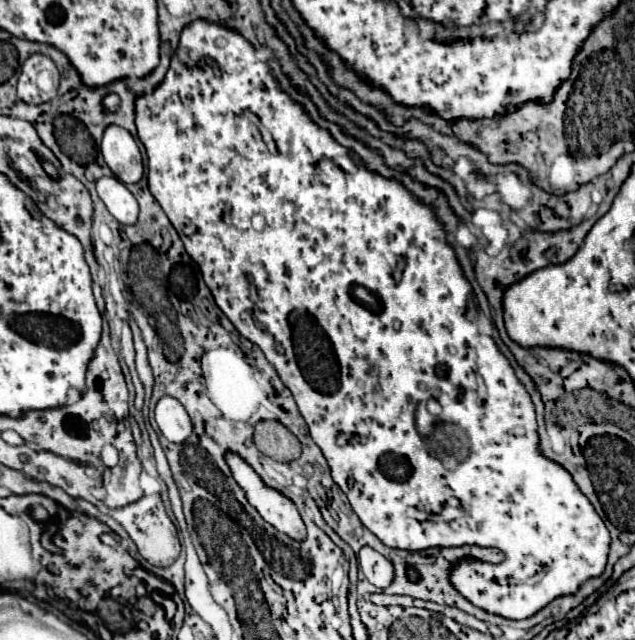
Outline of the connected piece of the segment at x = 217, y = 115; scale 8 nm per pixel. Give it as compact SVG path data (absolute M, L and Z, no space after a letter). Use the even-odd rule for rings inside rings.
M193 20L193 22L191 22L191 24L187 24L187 26L185 26L185 28L183 28L183 32L181 32L181 46L185 46L185 48L189 48L189 50L191 50L191 60L193 60L193 62L195 62L195 66L187 66L187 64L183 64L183 62L179 62L179 58L177 58L177 54L175 54L175 56L173 56L173 58L171 58L171 68L169 68L169 70L167 70L167 74L165 74L165 78L163 78L163 82L161 82L161 84L159 84L159 86L157 86L157 88L155 88L155 90L153 90L153 92L149 92L149 94L143 94L143 96L137 96L137 100L135 100L135 126L137 126L137 132L139 132L139 140L141 140L141 142L143 142L143 146L145 146L145 150L147 150L147 156L149 156L149 174L147 174L147 180L149 180L149 190L151 190L151 194L153 194L153 196L155 196L155 200L157 200L157 202L159 202L159 204L161 204L161 208L163 208L163 212L165 212L165 214L167 214L167 218L169 218L169 222L171 222L171 224L173 224L173 226L175 226L175 228L177 228L177 230L181 230L181 228L185 228L185 226L187 226L187 224L193 224L193 226L197 226L197 234L191 234L191 236L187 236L187 234L179 234L179 236L181 236L181 240L183 240L183 244L185 244L185 250L187 250L187 254L189 254L189 256L191 256L191 258L193 258L193 260L195 260L195 262L197 262L197 266L199 266L199 270L201 270L201 274L203 274L203 280L205 280L205 284L207 284L207 288L209 288L209 290L211 290L211 294L213 294L213 298L215 298L215 302L217 302L217 306L219 306L219 308L221 308L221 310L223 310L223 312L225 312L225 316L227 316L227 318L229 318L229 320L231 320L231 324L233 324L233 326L235 326L235 328L237 328L237 330L239 330L239 332L241 332L241 334L243 334L243 336L245 336L245 338L247 338L247 340L251 340L251 342L253 342L253 344L257 344L257 346L259 346L259 348L261 348L261 350L263 350L263 354L265 354L265 356L267 356L267 360L269 360L269 362L271 362L271 364L273 364L273 368L275 368L275 370L277 370L277 374L279 374L279 378L281 378L281 380L283 380L283 384L285 384L285 386L287 386L287 388L289 388L289 390L291 390L291 394L293 394L293 398L295 398L295 402L297 402L297 406L299 406L299 412L301 412L301 416L303 416L303 418L305 418L305 422L307 422L307 426L309 426L309 434L311 434L311 438L313 438L313 440L315 440L315 444L317 444L317 446L319 446L319 448L321 448L321 452L323 452L323 456L325 456L325 458L327 458L327 462L329 462L329 468L331 468L331 476L333 476L333 480L335 480L335 484L337 484L337 486L339 486L339 488L341 488L341 490L343 490L343 492L345 492L345 494L347 494L347 498L349 498L349 502L351 502L351 508L353 508L353 510L355 510L355 514L357 514L357 516L359 516L359 520L361 520L361 522L363 522L363 526L365 526L365 528L369 528L369 530L371 530L371 532L373 532L373 534L375 534L375 536L377 536L377 538L379 538L379 540L381 540L381 542L383 542L383 544L385 544L385 546L389 546L389 548L399 548L399 550L411 550L411 552L417 552L417 550L425 550L425 548L431 548L431 546L461 546L461 544L479 544L479 546L483 546L483 548L489 548L489 546L493 546L493 548L499 548L499 550L501 550L501 552L503 552L503 554L505 554L505 560L503 560L503 562L501 562L501 564L485 564L485 562L479 562L479 560L467 560L467 564L459 564L459 566L457 566L457 568L455 568L455 570L453 570L453 584L455 584L455 586L457 586L457 590L459 590L459 592L461 592L461 594L463 594L463 596L465 596L465 598L467 598L467 600L469 600L469 602L473 602L473 604L475 604L475 606L479 606L479 608L483 608L483 610L487 610L487 612L491 612L491 614L499 614L499 616L503 616L503 618L513 618L513 620L523 620L523 618L529 618L529 616L533 616L533 614L535 614L535 612L539 612L539 610L541 610L541 608L545 608L545 606L547 606L547 604L549 604L549 602L551 602L551 600L555 600L555 598L559 598L559 596L571 596L571 594L575 594L575 592L577 592L577 590L579 590L579 586L581 586L581 584L583 584L583 582L587 582L587 580L589 580L589 578L597 578L597 576L601 576L601 574L603 574L603 570L605 570L605 564L607 564L607 556L609 556L609 546L611 546L611 536L609 536L609 530L607 530L607 526L605 526L605 522L603 522L603 520L601 520L601 518L599 518L599 514L597 514L597 512L595 512L595 508L593 508L593 504L591 504L591 502L589 502L589 500L587 500L587 498L585 498L585 494L583 494L583 492L581 492L581 490L579 490L579 486L577 486L577 484L575 484L575 480L573 480L573 476L571 476L571 474L569 474L569 472L567 472L567 470L565 470L565 468L563 468L563 466L561 466L561 464L557 464L557 462L553 462L553 460L551 460L551 458L547 458L547 456L543 456L543 452L541 452L541 448L539 448L539 434L537 434L537 420L535 420L535 404L533 404L533 402L531 402L531 396L529 396L529 392L527 392L527 390L525 390L525 386L523 386L523 384L521 384L521 380L519 380L519 378L517 378L517 376L515 376L515 370L513 370L513 366L511 366L511 362L509 362L509 360L507 360L507 358L505 358L505 356L503 356L503 352L501 352L501 350L499 350L499 346L497 346L497 344L495 344L495 340L493 340L493 338L491 338L491 336L483 336L483 334L479 334L479 330L477 330L477 326L475 326L475 324L473 324L473 322L471 322L471 320L469 320L469 318L467 318L467 298L469 298L469 294L471 294L471 284L469 284L469 280L467 280L467 278L465 278L465 274L463 274L463 268L461 268L461 264L459 264L459 258L457 258L457 254L455 254L455 250L453 250L453 246L451 246L451 244L449 244L449 242L447 242L447 232L445 232L445 228L443 228L443 222L441 222L441 220L439 220L439 218L437 218L437 214L435 214L435 210L433 210L433 206L429 206L429 204L423 204L423 202L421 202L421 200L419 200L419 198L417 198L417 196L413 196L413 194L411 194L411 192L409 192L409 190L407 190L407 188L405 188L405 184L403 184L403 182L399 182L399 180L395 180L395 178L385 178L385 176L369 176L369 174L373 174L373 172L372 172L372 171L369 171L369 170L367 170L367 169L366 169L366 168L365 168L365 166L364 166L364 165L363 165L363 164L362 164L362 163L361 163L361 164L360 164L360 165L359 165L359 169L358 169L358 170L357 170L357 171L356 171L356 172L355 172L355 174L349 174L349 172L344 172L344 171L343 171L343 170L342 170L342 169L340 169L340 168L339 168L339 167L337 167L337 164L335 164L335 160L333 160L333 159L334 159L334 158L336 158L336 157L337 157L337 156L339 156L339 155L341 155L341 154L346 154L346 153L348 153L348 150L347 150L347 149L346 149L346 148L345 148L345 147L343 147L343 146L341 146L341 145L340 145L340 144L339 144L339 143L338 143L338 142L336 142L336 140L335 140L335 139L334 139L334 138L333 138L333 137L332 137L332 136L331 136L331 134L330 134L330 133L329 133L329 132L328 132L328 131L327 131L327 130L325 130L325 129L322 129L322 128L321 128L321 126L317 126L317 124L315 124L315 122L313 122L313 120L311 120L311 116L309 116L309 114L307 114L307 110L305 110L305 108L303 108L303 106L301 106L301 104L299 104L299 102L295 102L295 100L291 100L291 96L289 96L289 94L285 94L285 92L283 92L283 90L281 90L281 84L279 84L279 82L277 82L277 80L275 80L275 76L273 76L273 72L271 72L271 68L269 68L269 64L267 64L267 62L261 62L261 60L259 60L259 58L257 58L257 56L255 56L255 54L257 54L257 50L255 50L255 48L253 48L253 44L251 44L251 42L249 42L249 40L245 40L245 38L243 38L243 36L241 36L241 34L239 34L239 32L237 32L237 30L233 30L233 28L227 28L227 26L221 26L221 24L215 24L215 22L209 22L209 20ZM221 214L227 214L227 216L229 216L229 222L221 222ZM253 214L263 214L263 216L265 216L265 220L267 220L267 226L265 226L265 230L261 230L261 232L255 232L255 230L253 230L253 228L251 228L251 216L253 216ZM397 266L399 266L399 268L401 268L401 278L399 278L399 282L397 282L397 280L395 280L395 276L393 276L393 272L395 272L395 268L397 268ZM315 318L317 318L317 322L321 322L321 326L325 326L325 332L323 332L323 330L315 330L315 328L319 328L319 326L317 326L317 324L315 324ZM479 376L481 376L481 380L483 380L483 384L485 384L485 400L483 400L483 398L481 398L481 394L479 394L479 392L477 392L477 382L475 382L475 378L479 378ZM431 398L435 398L435 400L437 400L437 402L439 402L439 404L441 404L441 408L443 408L443 410L441 410L441 416L433 416L433 414L429 414L429 410L427 410L427 402L429 402L429 400L431 400ZM467 438L469 438L469 454L467 454L467 456L465 456L465 460L461 460L461 462L459 462L459 464L457 464L457 468L455 468L455 470L445 470L445 466L455 466L455 460L453 460L453 464L451 464L451 460L449 460L449 458L453 458L453 454L455 454L455 450L461 450L461 444L465 444L465 442L467 442ZM429 452L433 452L433 456L435 456L435 452L437 452L437 454L439 454L439 456L443 456L443 458L447 458L447 464L445 464L445 466L443 466L443 464L441 464L441 460L437 460L437 458L431 458L431 456L429 456ZM445 506L455 506L455 508L461 508L461 510L465 510L465 514L463 514L463 518L453 518L453 520L451 520L451 522L443 522L443 520L417 520L417 518L415 518L415 520L413 520L413 518L411 518L411 516L409 516L409 508L419 508L419 510L421 510L421 512L423 512L423 514L427 514L427 516L431 516L431 514L439 514L439 512L441 512L441 510L443 510L443 508L445 508Z

